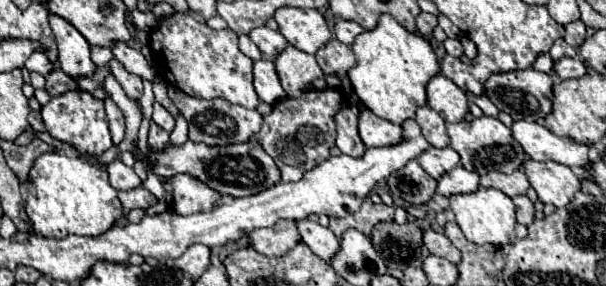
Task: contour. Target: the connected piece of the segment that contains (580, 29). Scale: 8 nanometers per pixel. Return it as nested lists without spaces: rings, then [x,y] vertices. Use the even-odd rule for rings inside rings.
[[[578,19],[578,21],[572,21],[566,25],[566,35],[564,35],[564,41],[572,47],[580,47],[580,43],[584,41],[586,37],[586,25]]]

